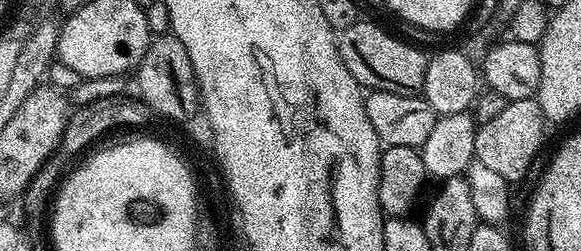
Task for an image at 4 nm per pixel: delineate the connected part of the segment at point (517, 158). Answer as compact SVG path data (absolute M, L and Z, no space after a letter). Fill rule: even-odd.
M534 98L512 99L493 117L493 121L478 124L474 158L481 165L501 173L509 181L519 179L535 163L543 147L543 110Z

